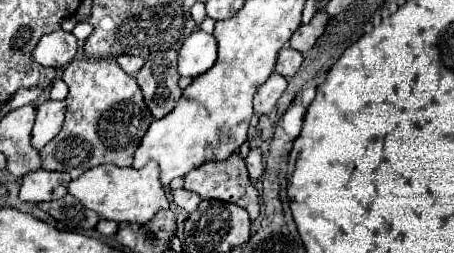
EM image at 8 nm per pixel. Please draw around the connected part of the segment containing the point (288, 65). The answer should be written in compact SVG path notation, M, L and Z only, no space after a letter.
M287 45L287 47L283 47L281 53L279 53L279 59L277 59L275 71L277 71L279 75L283 75L283 77L289 79L289 77L297 75L301 63L303 63L303 55Z

